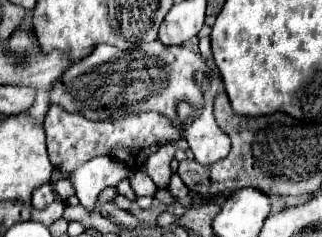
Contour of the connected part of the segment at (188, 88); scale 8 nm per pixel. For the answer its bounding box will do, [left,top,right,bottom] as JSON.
[50,41,230,165]

